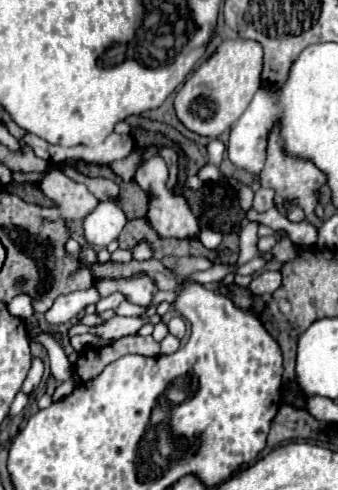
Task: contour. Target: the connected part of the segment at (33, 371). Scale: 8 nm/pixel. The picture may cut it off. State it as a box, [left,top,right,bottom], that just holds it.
[22,358,44,394]

